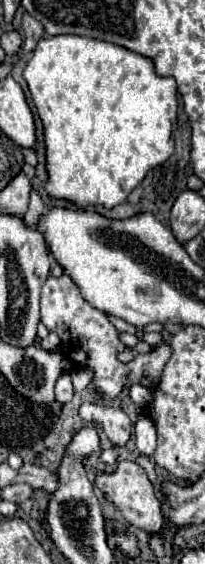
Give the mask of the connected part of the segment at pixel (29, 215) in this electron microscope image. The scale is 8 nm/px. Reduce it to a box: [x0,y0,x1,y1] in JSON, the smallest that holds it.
[24,190,44,226]

